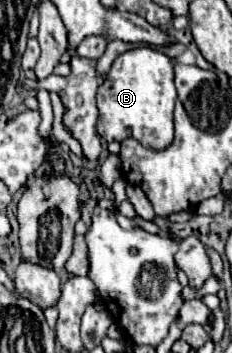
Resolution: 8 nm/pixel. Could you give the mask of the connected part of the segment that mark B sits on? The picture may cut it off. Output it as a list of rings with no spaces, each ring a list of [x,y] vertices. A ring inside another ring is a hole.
[[[139,47],[119,55],[97,89],[97,133],[107,141],[137,139],[143,147],[165,149],[173,141],[173,107],[177,101],[173,85],[173,63],[167,55]]]

